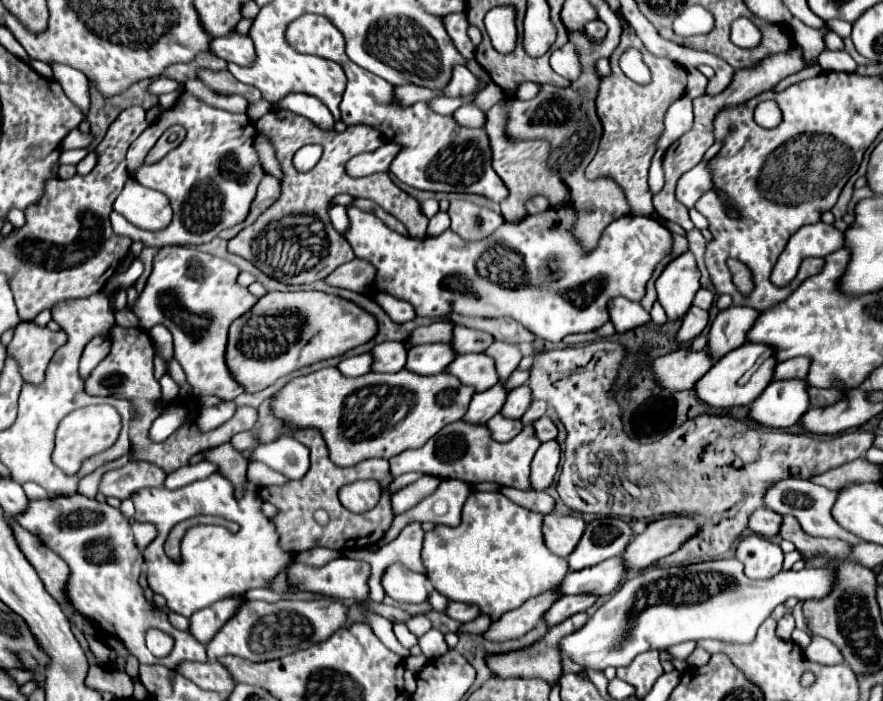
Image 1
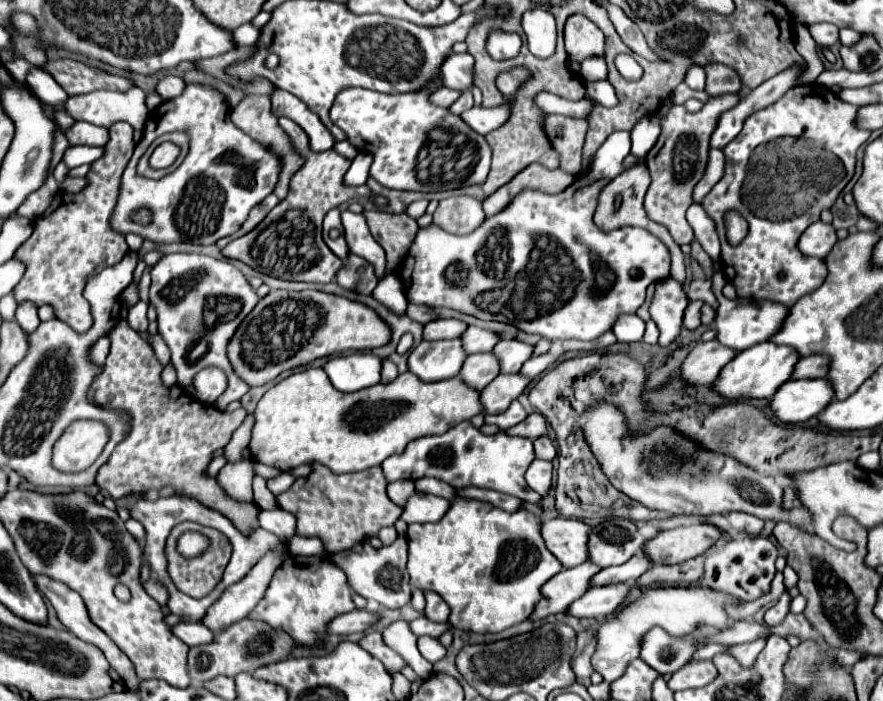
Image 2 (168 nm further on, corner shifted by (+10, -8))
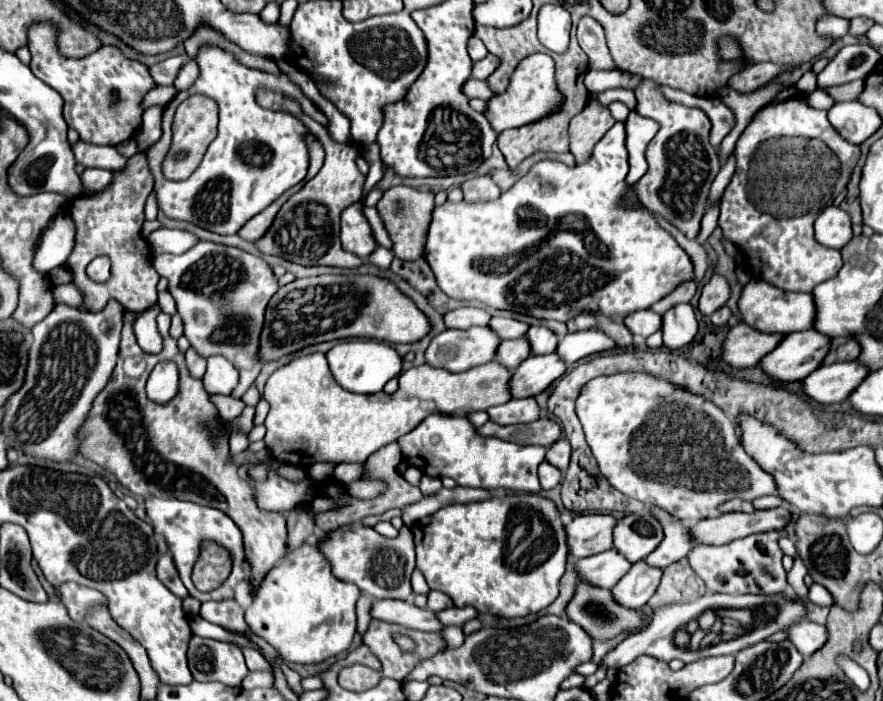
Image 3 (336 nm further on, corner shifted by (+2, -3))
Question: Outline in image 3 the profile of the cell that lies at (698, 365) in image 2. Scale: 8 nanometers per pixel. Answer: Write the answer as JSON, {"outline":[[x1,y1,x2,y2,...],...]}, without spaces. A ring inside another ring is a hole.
{"outline":[[740,322,734,328,730,328,728,338,724,342,722,358,732,368,752,368,766,354,770,354,780,344,782,338,784,334,760,332,748,326,746,322]]}

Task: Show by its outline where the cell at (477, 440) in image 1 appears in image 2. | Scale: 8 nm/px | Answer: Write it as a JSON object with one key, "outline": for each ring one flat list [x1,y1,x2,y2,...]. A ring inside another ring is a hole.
{"outline":[[462,421,450,431,446,431,444,435,432,435,432,437,412,441,402,455,388,457,382,463,382,471,388,483,398,479,434,477,446,481,456,489,462,487,494,489,530,503,538,503,540,495,536,495,524,481,524,473,532,461,534,461,534,449,530,439,510,437,504,435,504,431,496,435,484,435,470,421]]}

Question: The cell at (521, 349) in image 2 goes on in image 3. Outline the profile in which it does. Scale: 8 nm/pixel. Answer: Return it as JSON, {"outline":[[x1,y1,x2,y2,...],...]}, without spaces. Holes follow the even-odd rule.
{"outline":[[532,326,526,338,530,340,532,354,552,354,558,346,558,336,544,326]]}

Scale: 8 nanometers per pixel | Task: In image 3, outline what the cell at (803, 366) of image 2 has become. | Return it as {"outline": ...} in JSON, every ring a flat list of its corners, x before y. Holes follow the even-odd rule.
{"outline":[[840,336,832,340,832,348,828,358,824,358,824,364,834,364,834,362,846,362,846,360,856,360,860,356,860,344,854,336]]}

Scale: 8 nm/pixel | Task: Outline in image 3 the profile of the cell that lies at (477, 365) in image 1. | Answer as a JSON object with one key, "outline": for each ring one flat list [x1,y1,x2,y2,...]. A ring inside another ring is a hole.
{"outline":[[516,338,516,340,502,340,500,342,500,350,496,352,496,362,500,362,502,366,506,366,508,370,516,370,528,356,532,354,528,340]]}

